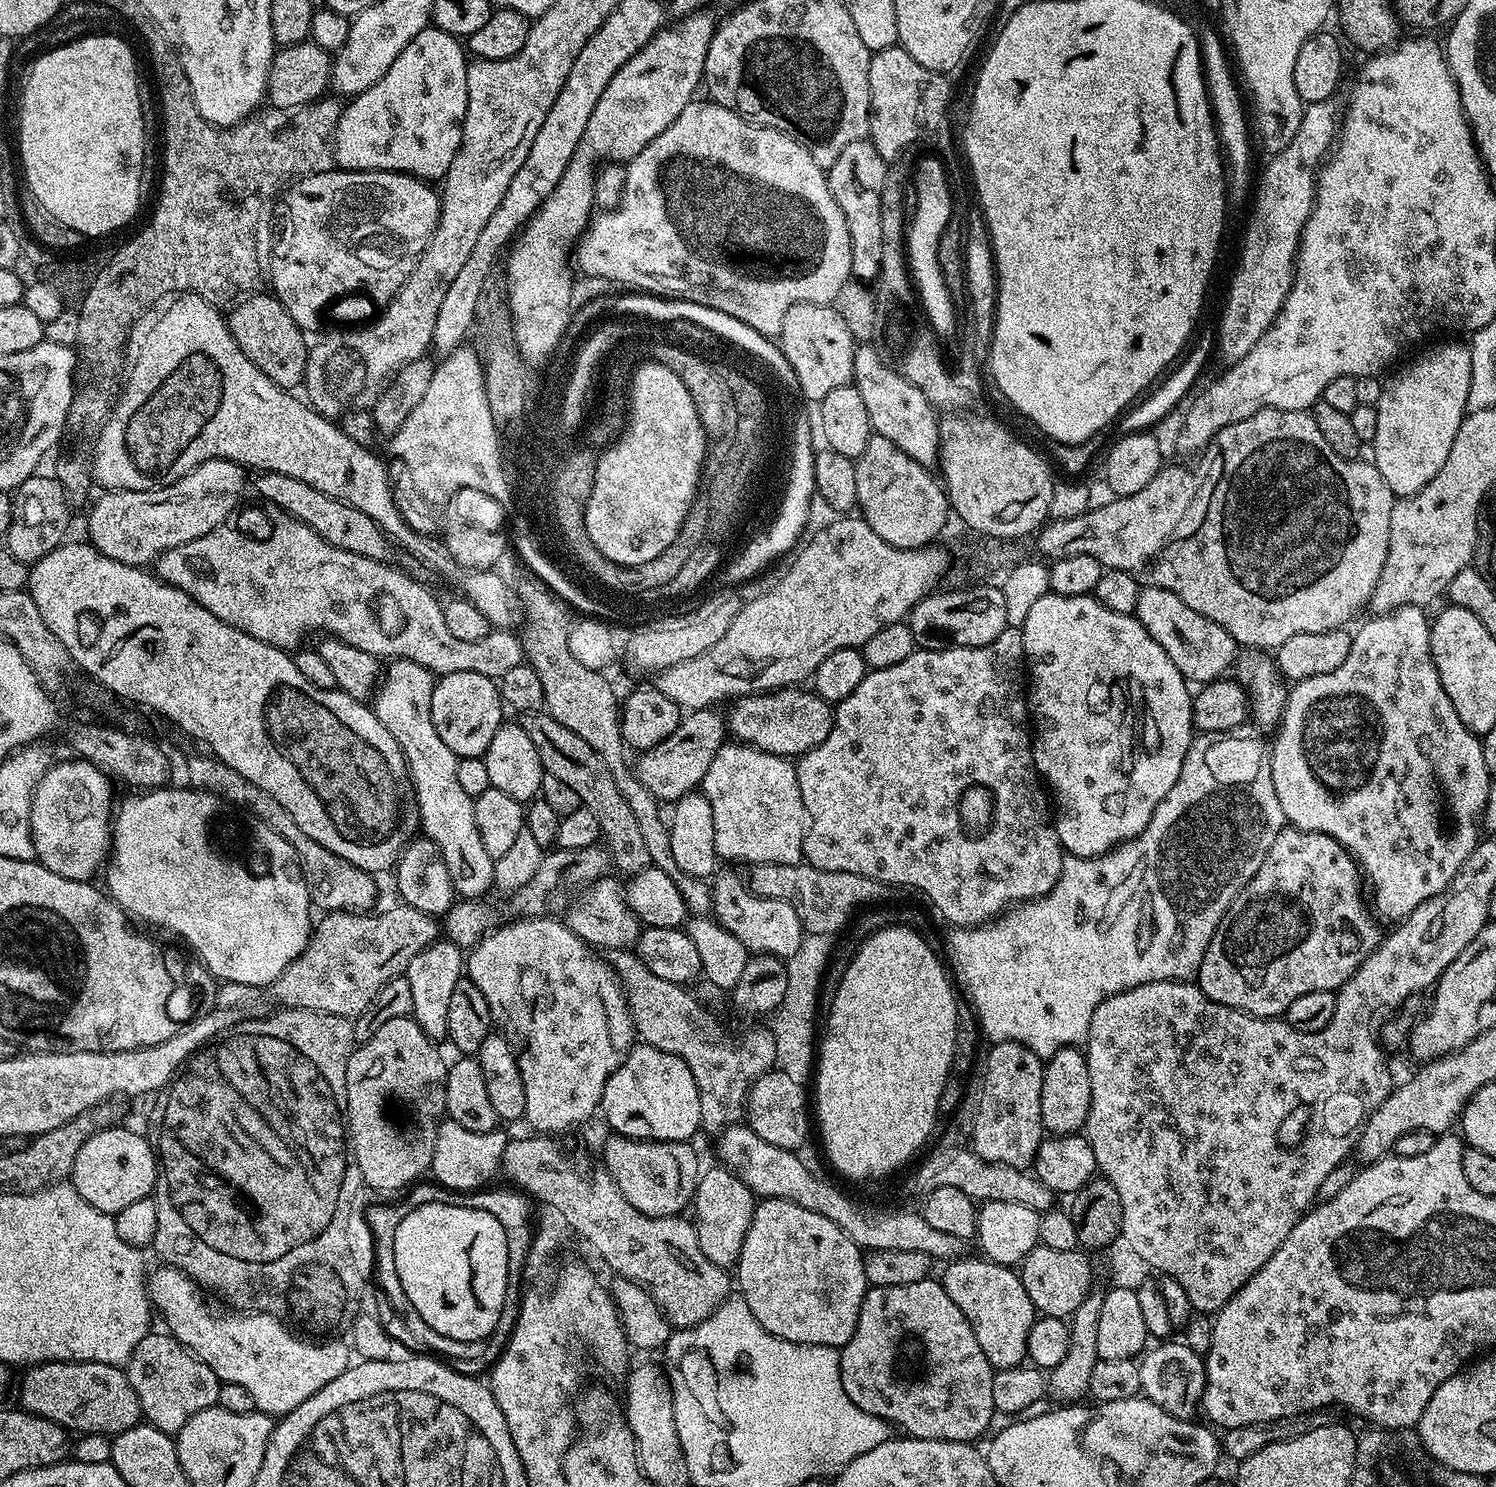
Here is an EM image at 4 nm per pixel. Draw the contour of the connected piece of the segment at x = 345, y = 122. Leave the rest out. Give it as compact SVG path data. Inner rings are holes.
M435 26L422 29L370 90L343 105L332 142L335 167L350 172L404 172L425 182L443 181L462 142L469 63L465 45L457 37Z

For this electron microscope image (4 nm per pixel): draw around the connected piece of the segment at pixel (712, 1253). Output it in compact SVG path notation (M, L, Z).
M715 1166L701 1175L694 1197L694 1223L698 1234L698 1246L712 1264L725 1270L731 1269L742 1254L742 1242L746 1242L746 1230L750 1230L752 1216L758 1203L754 1193L728 1168Z

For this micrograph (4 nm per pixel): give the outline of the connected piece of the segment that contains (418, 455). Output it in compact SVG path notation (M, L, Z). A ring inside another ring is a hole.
M461 346L453 350L449 356L443 357L433 367L430 386L426 386L426 394L422 394L418 406L410 410L406 422L397 432L390 436L392 456L404 460L413 475L417 489L432 488L432 490L451 490L457 485L467 485L474 489L487 489L497 498L505 500L508 488L504 486L503 476L500 476L499 465L496 464L495 437L492 437L491 421L484 399L484 389L481 387L485 379L485 365L479 352L469 346Z

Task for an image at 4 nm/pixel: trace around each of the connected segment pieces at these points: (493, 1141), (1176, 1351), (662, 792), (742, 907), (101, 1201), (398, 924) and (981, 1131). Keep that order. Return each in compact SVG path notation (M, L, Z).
M444 1118L437 1123L434 1138L434 1154L430 1176L436 1184L443 1188L455 1189L458 1192L480 1190L488 1183L492 1175L501 1171L500 1159L508 1145L510 1136L503 1130L494 1132L475 1132L466 1130L466 1126L458 1126L458 1122Z
M1185 1342L1172 1343L1157 1343L1152 1346L1156 1348L1149 1347L1139 1357L1138 1388L1143 1399L1162 1406L1164 1412L1169 1412L1171 1416L1176 1416L1179 1420L1192 1420L1204 1398L1205 1357L1195 1353Z
M697 708L687 713L686 723L677 735L666 738L639 757L640 765L637 768L635 766L635 775L641 785L648 787L650 794L656 796L658 801L681 800L687 792L697 791L703 785L710 770L710 762L714 762L718 750L724 747L725 743L725 717L721 713L719 716L712 708Z
M721 872L710 884L716 924L744 943L749 953L768 952L781 958L794 955L805 936L805 931L793 908L786 906L786 902L778 902L778 898L762 897L752 892L749 885L743 879L740 881L732 872L724 872L721 876L720 874Z
M122 1126L104 1128L78 1150L74 1158L70 1183L99 1212L115 1214L130 1202L149 1199L156 1187L156 1154L147 1135L132 1134Z
M405 904L379 912L334 911L315 923L313 933L300 956L270 986L270 992L283 1007L318 1010L331 1016L355 1019L363 1013L378 992L396 976L403 975L422 950L439 939L437 920L431 913Z
M1018 1042L993 1043L984 1060L984 1081L978 1087L977 1117L970 1147L991 1164L1031 1169L1046 1133L1042 1122L1042 1078L1045 1061Z

